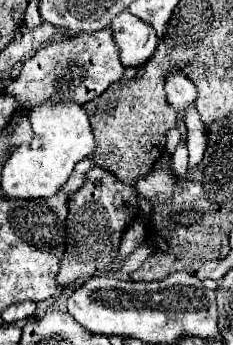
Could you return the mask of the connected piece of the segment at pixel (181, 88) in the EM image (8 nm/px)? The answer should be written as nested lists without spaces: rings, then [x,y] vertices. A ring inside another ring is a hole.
[[[172,73],[172,75],[168,75],[168,81],[166,81],[166,95],[168,95],[168,103],[180,115],[182,125],[184,125],[186,107],[194,107],[196,97],[198,97],[194,83],[188,81],[184,77],[184,73]]]

